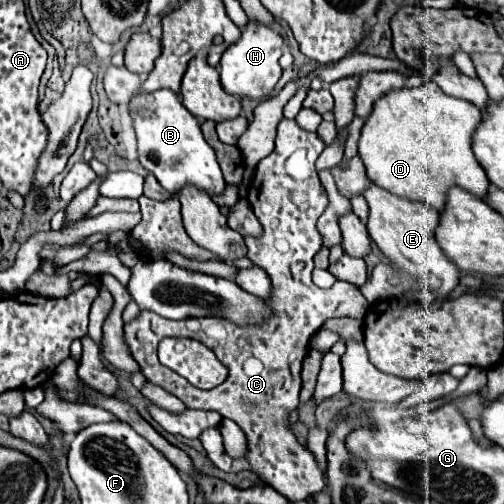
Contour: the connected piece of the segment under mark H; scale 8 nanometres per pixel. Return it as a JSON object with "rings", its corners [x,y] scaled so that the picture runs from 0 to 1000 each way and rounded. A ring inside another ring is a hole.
{"rings":[[[494,42],[490,54],[478,58],[478,77],[470,85],[462,85],[438,113],[438,169],[454,188],[466,192],[494,192],[494,196],[522,196],[534,192],[534,185],[542,181],[542,173],[550,169],[550,161],[558,157],[558,129],[554,129],[554,113],[558,113],[558,97],[562,97],[562,73],[542,62],[530,50]]]}

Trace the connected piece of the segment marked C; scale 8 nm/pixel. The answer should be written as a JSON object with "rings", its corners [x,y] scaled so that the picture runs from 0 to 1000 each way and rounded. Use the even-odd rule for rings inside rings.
{"rings":[[[562,236],[550,252],[546,296],[510,323],[502,363],[490,379],[502,423],[522,446],[522,470],[486,470],[494,494],[490,510],[526,534],[542,558],[534,605],[550,613],[550,629],[542,629],[534,645],[478,653],[454,637],[435,637],[435,629],[407,629],[395,633],[395,657],[379,657],[371,637],[335,637],[304,617],[280,617],[256,649],[256,665],[248,665],[268,716],[280,724],[280,740],[296,760],[331,772],[375,812],[427,812],[431,819],[458,827],[486,855],[494,875],[494,915],[466,915],[446,903],[446,915],[431,915],[431,927],[450,938],[494,931],[565,986],[573,982],[573,927],[633,927],[625,903],[589,875],[573,839],[573,819],[593,804],[597,720],[613,696],[613,669],[645,641],[645,633],[720,633],[728,617],[728,597],[712,571],[669,556],[657,571],[633,573],[617,558],[621,510],[641,490],[629,435],[653,407],[653,387],[625,335],[625,319],[641,296],[645,280],[629,264],[597,256],[585,236]],[[323,669],[383,669],[407,681],[454,732],[450,752],[415,776],[385,768],[308,716],[308,696]],[[292,728],[302,736],[294,744]],[[308,736],[323,740],[331,752],[308,752]]]}

